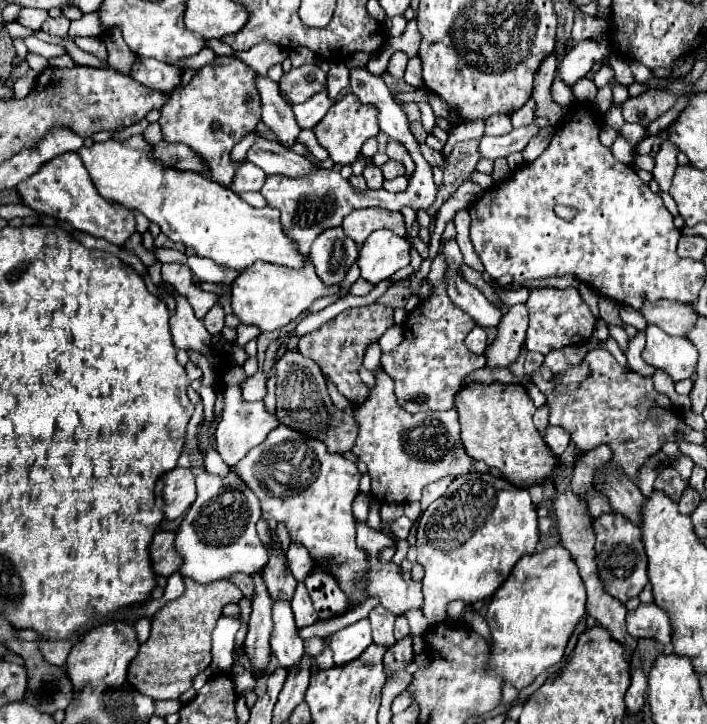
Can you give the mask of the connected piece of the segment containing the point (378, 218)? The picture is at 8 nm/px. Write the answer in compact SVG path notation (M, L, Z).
M366 208L352 212L346 216L342 222L342 228L348 238L352 238L358 246L374 232L380 228L388 228L398 236L406 236L406 224L402 212L390 212L390 210L380 210L380 208Z

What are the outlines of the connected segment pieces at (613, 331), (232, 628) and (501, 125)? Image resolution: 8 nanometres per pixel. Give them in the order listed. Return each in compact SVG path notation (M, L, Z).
M608 324L608 328L610 328L610 336L617 341L620 349L624 352L629 342L627 333L624 329L614 326L614 324Z
M222 616L212 632L212 674L230 674L234 664L234 636L240 628L240 616Z
M496 114L496 116L488 116L486 118L486 136L502 136L508 134L512 130L512 122L508 114Z

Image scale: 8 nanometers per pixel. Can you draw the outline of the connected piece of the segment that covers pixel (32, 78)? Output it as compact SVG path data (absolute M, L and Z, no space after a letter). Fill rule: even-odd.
M30 68L25 75L20 77L13 86L14 98L19 100L26 97L35 86L38 76L39 73Z

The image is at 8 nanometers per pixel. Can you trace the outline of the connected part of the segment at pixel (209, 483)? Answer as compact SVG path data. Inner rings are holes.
M202 470L196 476L198 498L190 506L180 530L176 534L176 548L184 558L180 568L182 576L188 576L200 584L212 584L226 580L236 572L254 576L268 564L268 550L262 546L256 534L256 522L260 518L260 504L254 492L230 472L226 478L218 478Z

